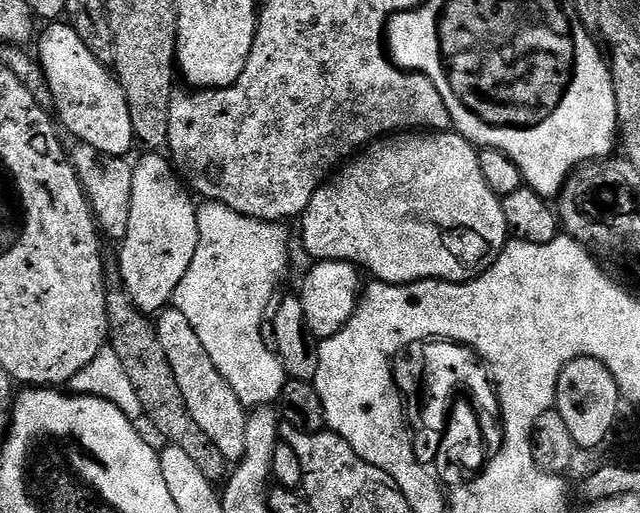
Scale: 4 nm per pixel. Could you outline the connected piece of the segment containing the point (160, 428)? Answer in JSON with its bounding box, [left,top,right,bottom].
[107,287,229,478]

